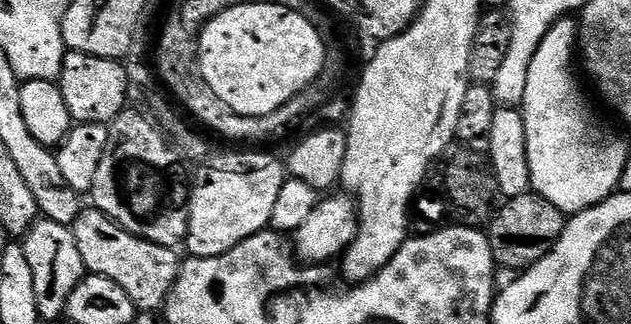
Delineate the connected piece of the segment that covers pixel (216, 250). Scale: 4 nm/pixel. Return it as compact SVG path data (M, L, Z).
M268 160L265 167L248 173L213 171L206 167L194 174L191 206L187 220L186 252L192 257L219 257L245 239L264 232L270 226L273 206L285 180L282 160Z

